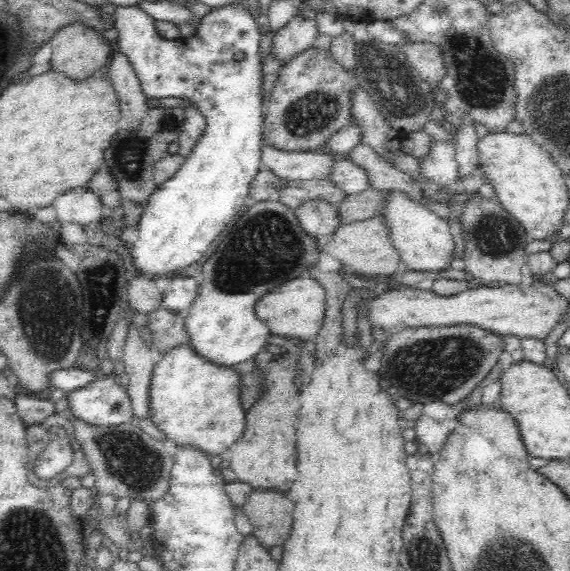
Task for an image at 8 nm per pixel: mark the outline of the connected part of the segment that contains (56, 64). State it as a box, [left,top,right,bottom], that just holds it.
[49,23,110,82]

